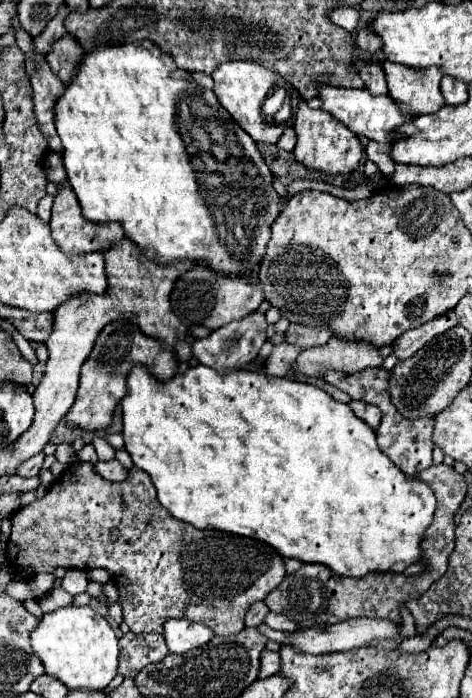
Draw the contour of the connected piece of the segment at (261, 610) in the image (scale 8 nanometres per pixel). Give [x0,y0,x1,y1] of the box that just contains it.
[246,601,268,627]

